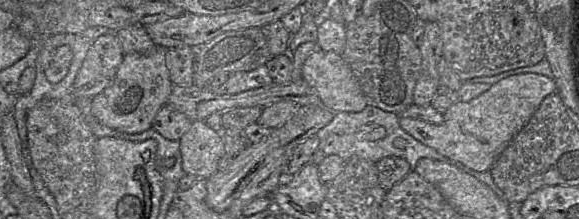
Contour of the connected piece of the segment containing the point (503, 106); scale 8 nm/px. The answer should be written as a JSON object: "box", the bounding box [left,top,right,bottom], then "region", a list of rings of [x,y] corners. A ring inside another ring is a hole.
{"box":[400,73,556,171],"region":[[[536,73],[516,74],[492,84],[487,91],[469,101],[454,102],[443,113],[444,121],[440,125],[402,117],[400,118],[400,126],[416,140],[434,148],[449,160],[461,163],[473,171],[488,171],[515,135],[528,123],[544,98],[554,92],[556,92],[556,83],[553,78]]]}

